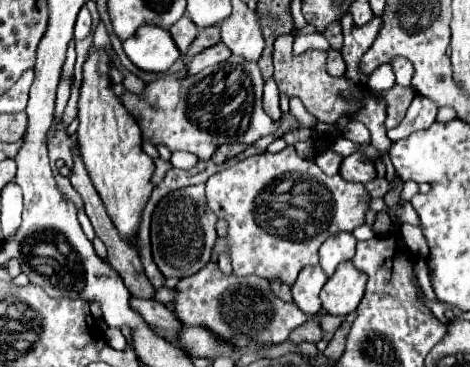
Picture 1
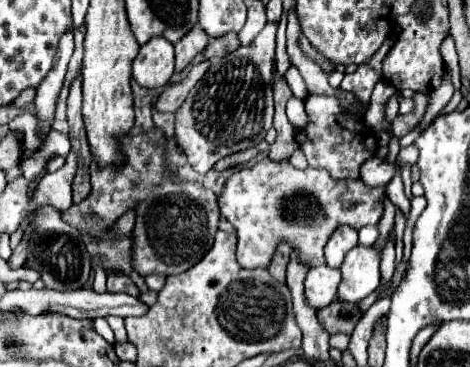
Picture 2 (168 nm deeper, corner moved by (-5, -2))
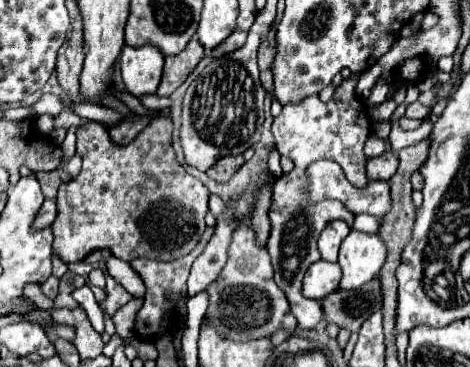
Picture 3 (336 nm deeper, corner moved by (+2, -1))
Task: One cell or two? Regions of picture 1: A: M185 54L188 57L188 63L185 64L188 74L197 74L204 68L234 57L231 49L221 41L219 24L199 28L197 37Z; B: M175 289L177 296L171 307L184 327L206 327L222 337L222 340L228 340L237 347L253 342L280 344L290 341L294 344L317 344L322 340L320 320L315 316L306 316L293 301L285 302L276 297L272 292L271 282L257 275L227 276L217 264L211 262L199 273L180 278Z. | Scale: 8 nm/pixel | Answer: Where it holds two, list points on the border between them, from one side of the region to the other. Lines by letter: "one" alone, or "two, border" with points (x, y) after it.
A: two, border (220, 39), (217, 43), (204, 48), (188, 60)
B: two, border (308, 317), (288, 334), (287, 340)

